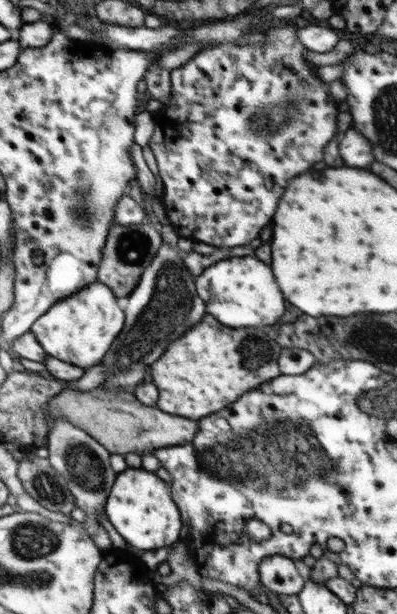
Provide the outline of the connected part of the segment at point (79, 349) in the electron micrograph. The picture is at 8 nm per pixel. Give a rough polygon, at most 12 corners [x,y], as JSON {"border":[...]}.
{"border":[[98,280],[31,327],[48,356],[87,369],[125,326]]}

